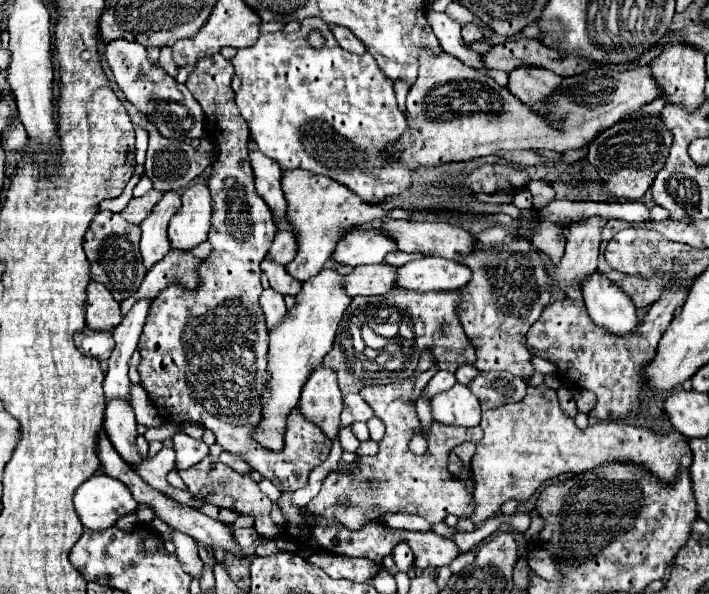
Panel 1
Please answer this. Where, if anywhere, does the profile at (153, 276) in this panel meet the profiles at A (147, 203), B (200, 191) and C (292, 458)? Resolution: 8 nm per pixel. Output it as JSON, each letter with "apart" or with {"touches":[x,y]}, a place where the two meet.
{"A":"apart","B":{"touches":[180,251]},"C":{"touches":[182,285]}}

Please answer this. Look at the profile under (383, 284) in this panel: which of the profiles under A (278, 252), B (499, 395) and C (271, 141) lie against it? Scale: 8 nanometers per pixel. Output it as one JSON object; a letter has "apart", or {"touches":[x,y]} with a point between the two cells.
{"A":"apart","B":"apart","C":"apart"}

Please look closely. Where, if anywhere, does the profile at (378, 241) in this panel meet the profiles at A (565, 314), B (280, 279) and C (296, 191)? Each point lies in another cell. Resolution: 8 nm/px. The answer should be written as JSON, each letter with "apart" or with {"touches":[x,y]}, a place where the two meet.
{"A":"apart","B":"apart","C":{"touches":[338,241]}}

